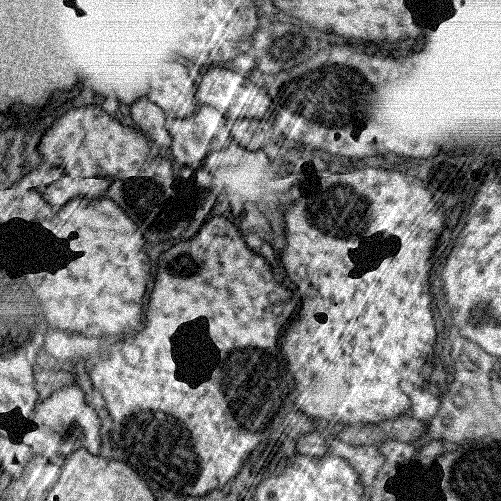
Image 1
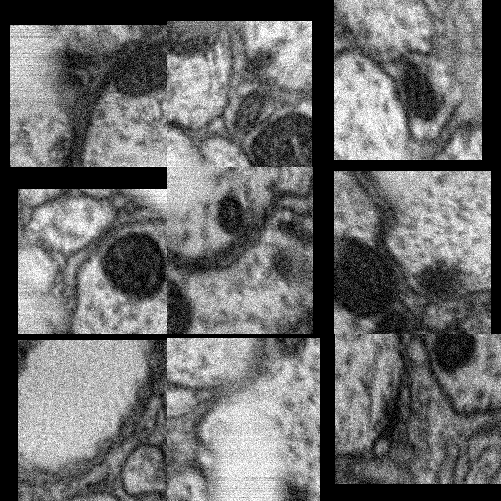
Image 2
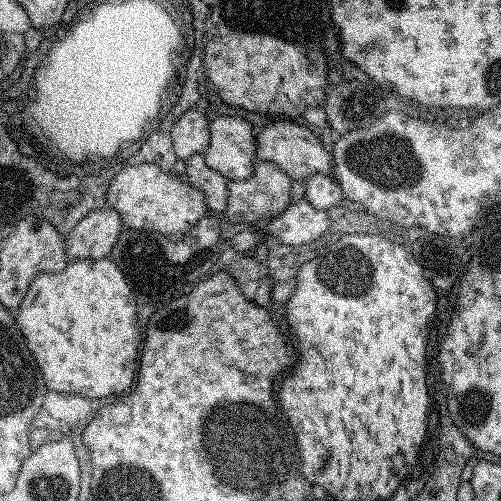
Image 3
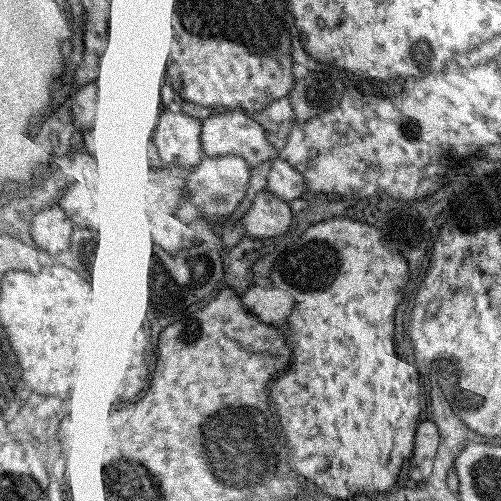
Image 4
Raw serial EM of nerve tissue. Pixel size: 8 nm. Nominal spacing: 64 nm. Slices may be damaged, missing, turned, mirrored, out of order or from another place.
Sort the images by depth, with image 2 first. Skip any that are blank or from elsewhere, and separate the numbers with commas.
2, 1, 3, 4

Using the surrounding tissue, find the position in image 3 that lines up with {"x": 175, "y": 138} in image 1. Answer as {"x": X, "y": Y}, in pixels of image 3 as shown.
{"x": 230, "y": 201}

